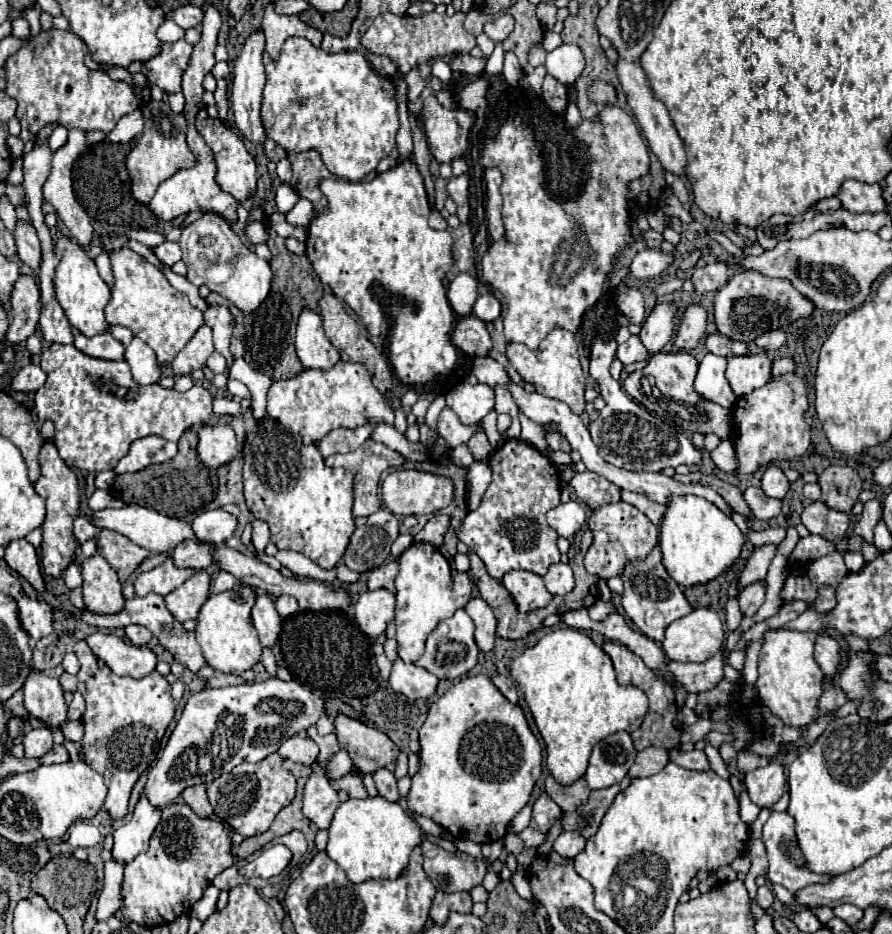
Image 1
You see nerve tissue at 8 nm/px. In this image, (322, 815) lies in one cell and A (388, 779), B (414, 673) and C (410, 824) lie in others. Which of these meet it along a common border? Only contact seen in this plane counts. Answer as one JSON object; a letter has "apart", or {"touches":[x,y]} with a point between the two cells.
{"A":"apart","B":"apart","C":{"touches":[333,816]}}

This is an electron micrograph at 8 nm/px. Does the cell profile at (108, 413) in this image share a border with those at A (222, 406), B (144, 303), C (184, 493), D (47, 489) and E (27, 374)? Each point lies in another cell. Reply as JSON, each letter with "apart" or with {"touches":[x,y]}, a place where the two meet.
{"A":{"touches":[211,405]},"B":"apart","C":{"touches":[186,430]},"D":{"touches":[62,458]},"E":{"touches":[46,377]}}

